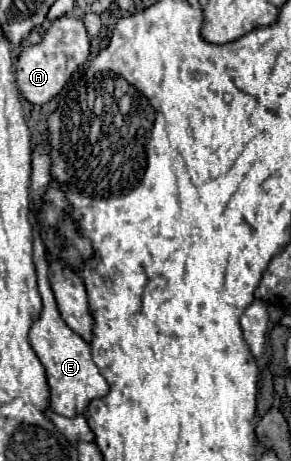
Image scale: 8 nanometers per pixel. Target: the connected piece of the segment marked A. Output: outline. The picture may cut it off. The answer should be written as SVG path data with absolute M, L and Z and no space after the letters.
M62 16L54 20L42 42L34 46L24 46L18 56L16 84L20 96L24 96L32 104L50 102L62 92L62 88L68 84L72 74L86 64L88 56L90 56L90 38L86 34L86 26L82 24L82 18Z

